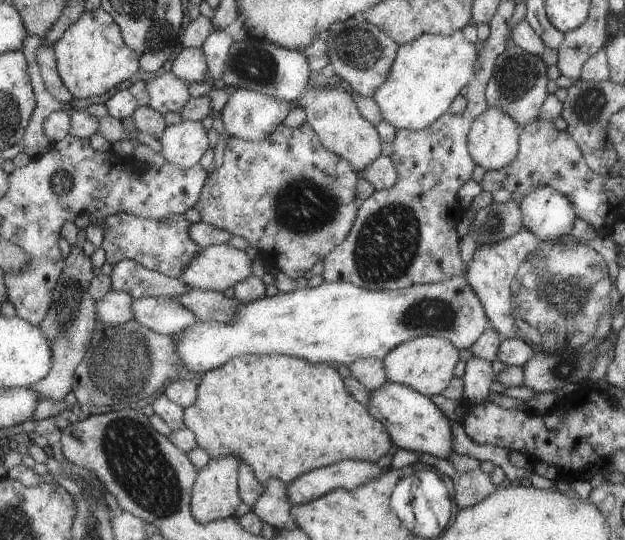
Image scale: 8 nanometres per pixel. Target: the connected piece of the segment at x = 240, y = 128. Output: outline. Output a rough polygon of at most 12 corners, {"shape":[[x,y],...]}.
{"shape":[[237,89],[221,111],[228,135],[262,140],[300,107]]}

